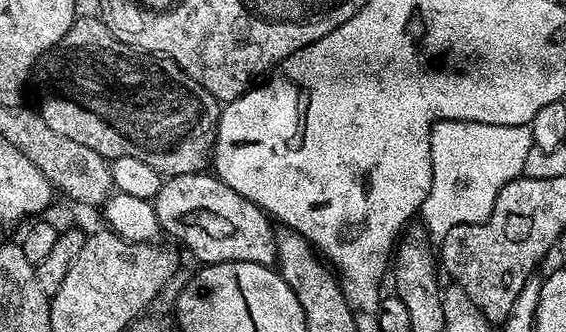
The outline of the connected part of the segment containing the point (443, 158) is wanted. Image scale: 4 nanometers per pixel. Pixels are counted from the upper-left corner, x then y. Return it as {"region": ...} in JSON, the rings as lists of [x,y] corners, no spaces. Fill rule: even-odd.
{"region":[[[439,120],[430,130],[430,181],[432,182],[432,190],[428,194],[428,198],[424,198],[422,211],[420,213],[421,223],[424,225],[427,233],[429,233],[431,237],[434,236],[435,241],[440,242],[444,238],[444,234],[448,234],[448,230],[452,230],[452,226],[483,224],[483,222],[492,214],[492,206],[496,202],[500,190],[504,190],[504,186],[508,186],[508,182],[517,180],[519,176],[527,171],[526,163],[530,160],[530,152],[532,153],[533,148],[534,139],[532,138],[529,127],[525,124],[521,124],[520,126],[492,126],[491,124],[485,124],[484,122]]]}

